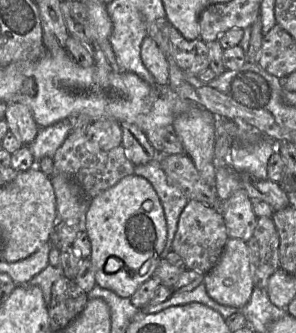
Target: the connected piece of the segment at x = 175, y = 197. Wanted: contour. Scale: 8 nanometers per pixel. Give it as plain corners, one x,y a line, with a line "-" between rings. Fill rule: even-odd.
157,153
157,157
150,162
143,165
135,165
133,174
142,176
151,183
162,204
167,222
167,241
160,254
160,259
166,259
168,253
172,250
180,214
189,200
161,168
160,156
161,154

